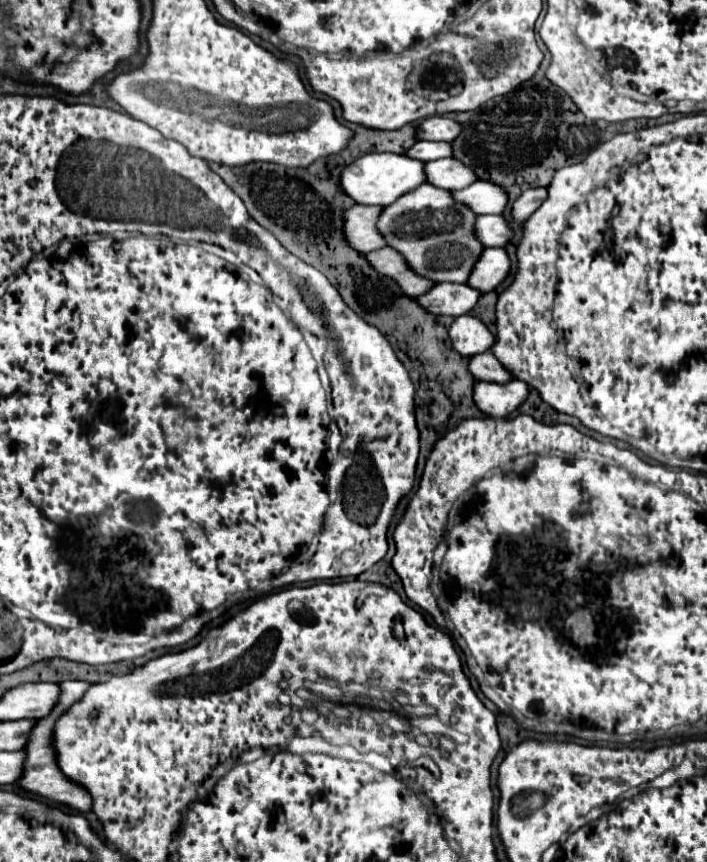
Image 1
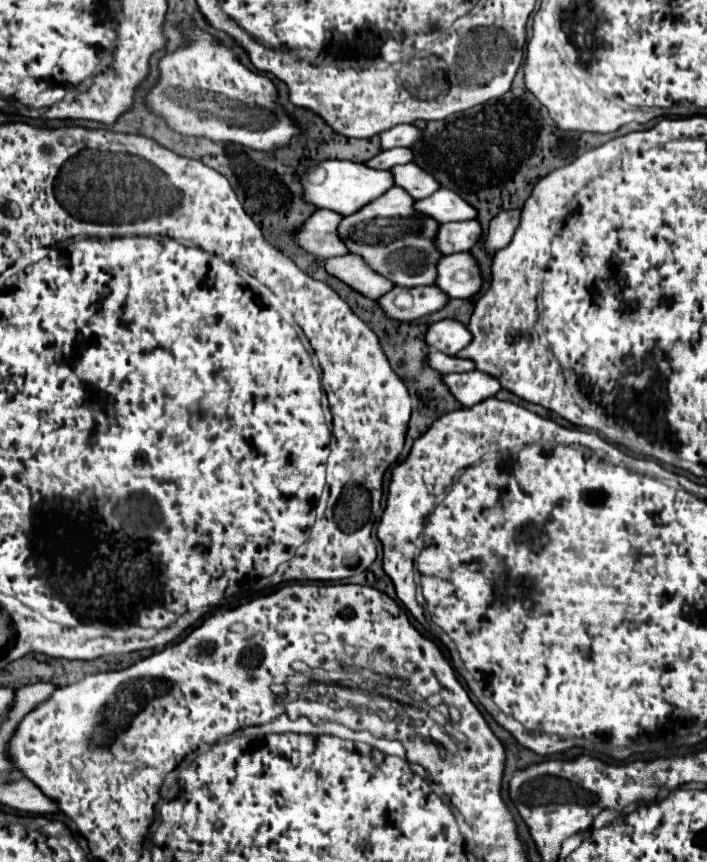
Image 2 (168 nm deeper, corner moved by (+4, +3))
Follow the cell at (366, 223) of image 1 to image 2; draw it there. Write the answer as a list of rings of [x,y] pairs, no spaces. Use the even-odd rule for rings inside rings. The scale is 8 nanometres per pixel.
[[[317,210],[299,230],[297,244],[319,258],[335,258],[347,254],[347,246],[339,240],[339,224],[343,216],[331,210]]]

